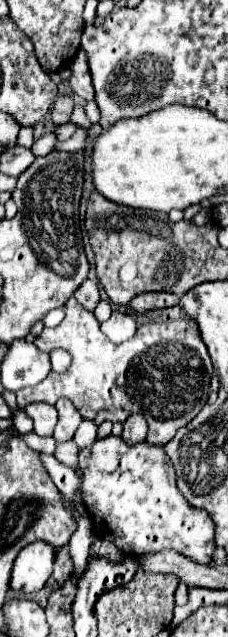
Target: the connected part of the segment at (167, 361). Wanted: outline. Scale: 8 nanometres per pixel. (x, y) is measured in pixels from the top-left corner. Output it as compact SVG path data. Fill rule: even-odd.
M70 298L64 306L66 316L56 328L44 328L42 334L36 338L36 346L44 352L52 352L56 348L70 352L72 362L64 374L50 372L46 380L42 380L38 386L32 388L22 388L16 392L16 402L18 408L26 408L28 404L34 402L46 402L46 404L56 404L60 398L68 398L74 402L78 412L82 414L84 420L92 420L96 426L102 422L124 422L130 414L142 414L148 422L148 436L146 442L150 446L166 446L178 428L186 426L206 404L208 400L208 386L210 386L210 376L212 376L212 362L206 350L206 344L202 342L198 334L198 326L194 320L172 320L172 322L150 322L138 326L136 334L132 340L124 344L114 344L110 342L102 330L98 320L94 318L94 312L82 310L74 298Z

